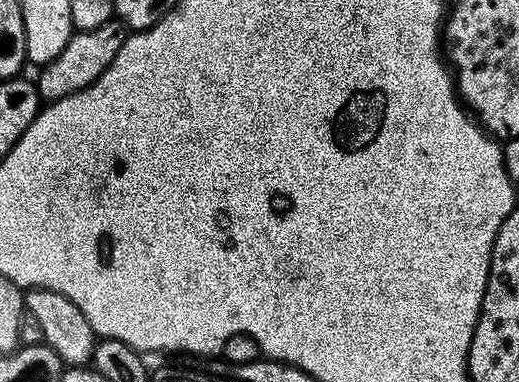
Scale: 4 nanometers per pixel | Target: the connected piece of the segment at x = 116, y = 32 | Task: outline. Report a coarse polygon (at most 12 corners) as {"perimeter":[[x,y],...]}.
{"perimeter":[[113,19],[76,32],[39,69],[44,102],[90,86],[130,32]]}

